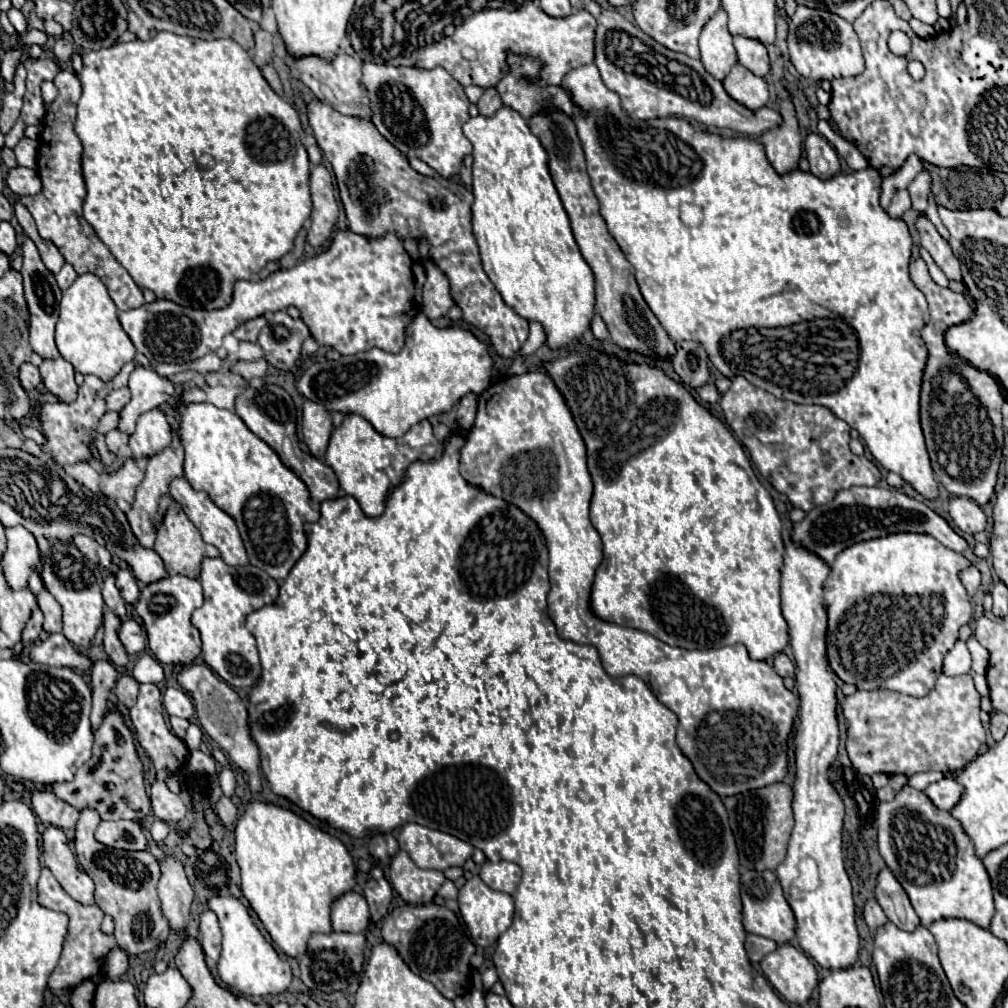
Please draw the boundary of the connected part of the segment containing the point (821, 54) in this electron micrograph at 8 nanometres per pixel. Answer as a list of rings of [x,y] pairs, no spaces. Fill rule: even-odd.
[[[797,5],[795,15],[789,19],[787,45],[791,63],[805,79],[821,81],[833,77],[853,77],[865,69],[859,39],[853,31],[853,25],[837,15],[831,15],[829,11]]]

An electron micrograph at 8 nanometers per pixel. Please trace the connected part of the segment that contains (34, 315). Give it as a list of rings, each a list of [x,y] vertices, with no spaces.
[[[25,237],[23,245],[23,267],[21,267],[21,275],[23,275],[23,289],[25,289],[25,299],[27,299],[27,307],[31,313],[31,323],[29,323],[29,343],[33,347],[35,353],[39,353],[41,357],[49,357],[55,359],[57,347],[55,347],[55,325],[57,325],[57,317],[59,317],[59,301],[61,301],[61,289],[57,287],[55,275],[49,273],[49,269],[45,269],[45,263],[41,261],[41,255],[37,253],[35,243]]]

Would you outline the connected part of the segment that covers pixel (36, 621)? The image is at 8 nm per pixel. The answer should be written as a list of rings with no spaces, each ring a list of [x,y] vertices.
[[[35,609],[33,615],[31,615],[31,619],[27,621],[27,625],[25,625],[25,629],[23,629],[23,635],[21,635],[23,643],[25,643],[25,645],[35,643],[35,641],[39,639],[41,629],[43,629],[43,615],[41,615],[39,609]]]

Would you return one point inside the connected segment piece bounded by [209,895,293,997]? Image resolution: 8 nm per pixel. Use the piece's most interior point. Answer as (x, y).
(249, 962)

